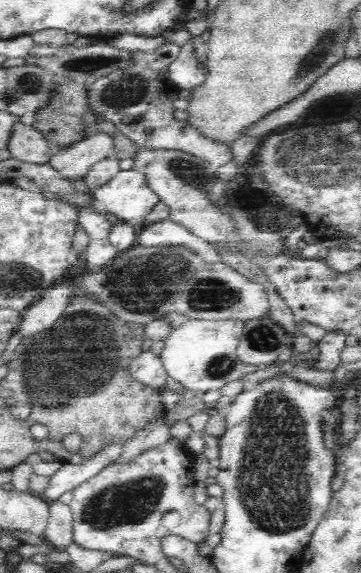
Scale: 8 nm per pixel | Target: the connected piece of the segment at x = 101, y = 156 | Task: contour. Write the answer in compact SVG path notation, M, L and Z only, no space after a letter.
M95 132L81 141L59 149L49 158L49 164L71 183L85 181L90 168L96 162L114 157L115 153L113 137L108 133Z

